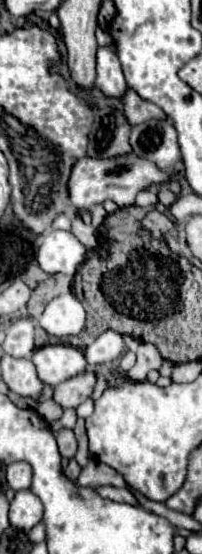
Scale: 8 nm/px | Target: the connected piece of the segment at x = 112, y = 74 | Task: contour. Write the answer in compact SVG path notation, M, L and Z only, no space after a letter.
M113 45L101 47L97 51L97 81L95 85L109 99L121 99L125 95L127 83L121 71L121 63L113 51Z

